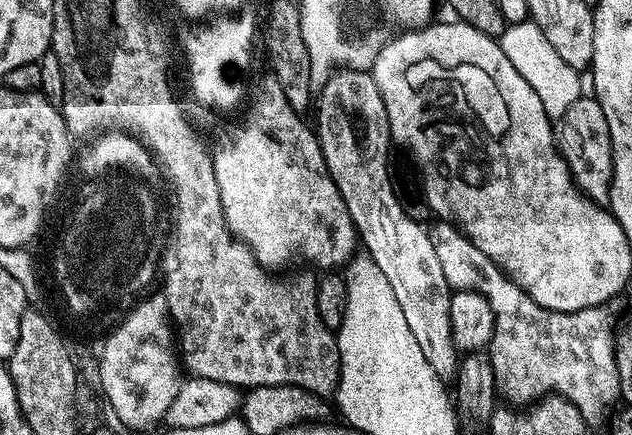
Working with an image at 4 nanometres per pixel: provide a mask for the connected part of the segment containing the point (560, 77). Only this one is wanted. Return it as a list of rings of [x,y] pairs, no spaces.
[[[529,18],[520,24],[512,24],[504,29],[500,43],[508,62],[516,66],[520,78],[524,78],[524,82],[528,82],[532,90],[536,90],[536,98],[540,98],[540,106],[544,106],[546,115],[551,121],[561,121],[568,106],[572,106],[572,102],[576,102],[583,95],[584,89],[578,81],[579,69],[568,66],[568,62],[564,62],[560,54],[556,54],[552,42],[544,38],[544,30],[540,30],[540,26],[536,26]]]

